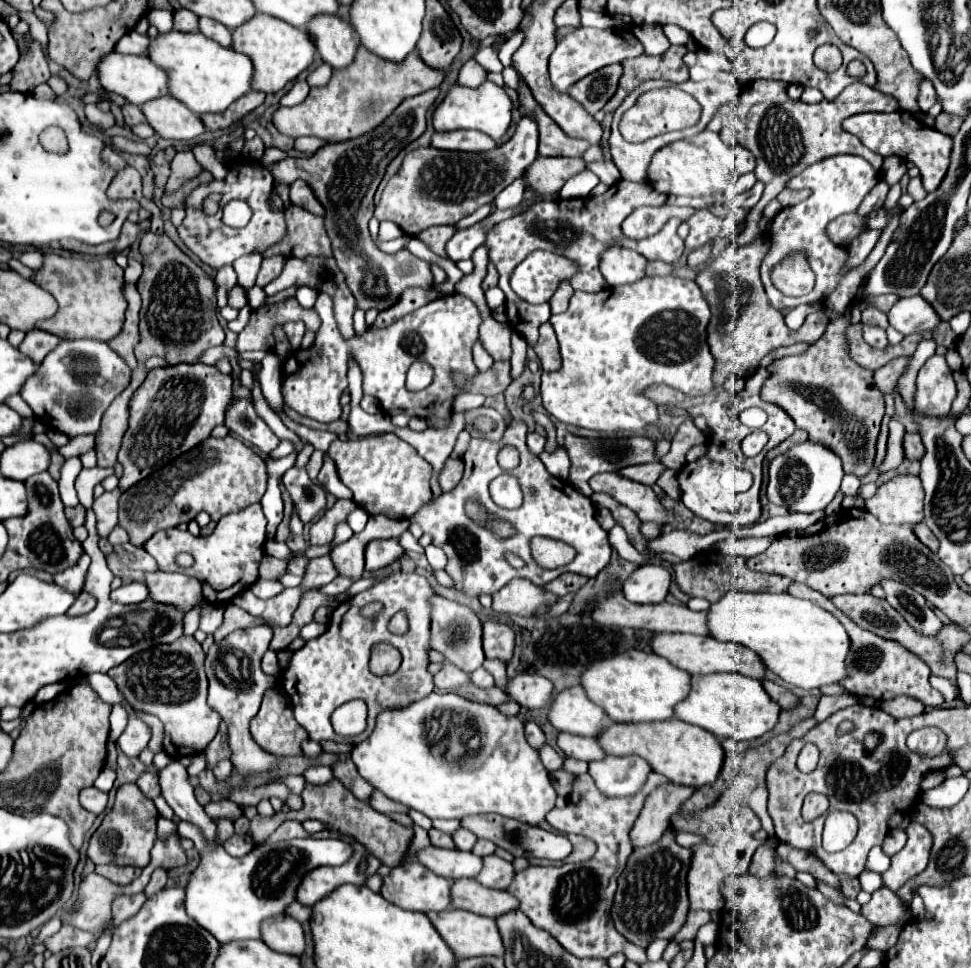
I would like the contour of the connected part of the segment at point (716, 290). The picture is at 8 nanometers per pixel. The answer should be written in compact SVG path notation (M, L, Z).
M762 234L750 244L738 246L730 244L722 254L718 254L714 260L706 262L706 266L696 274L696 284L702 290L702 296L706 298L712 318L708 324L708 346L710 352L716 360L714 364L714 374L712 382L716 386L724 386L726 378L730 372L736 372L740 376L752 376L758 368L758 362L778 346L786 344L814 344L822 338L826 326L828 326L828 316L826 312L814 312L810 314L800 330L792 332L782 320L782 314L776 312L772 306L768 306L766 292L760 282L760 264L764 256L770 252L770 236Z

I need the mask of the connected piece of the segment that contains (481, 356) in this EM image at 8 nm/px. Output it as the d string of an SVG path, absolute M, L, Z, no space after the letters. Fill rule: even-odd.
M474 344L474 364L478 366L478 370L488 370L492 366L492 356L484 350L482 344Z

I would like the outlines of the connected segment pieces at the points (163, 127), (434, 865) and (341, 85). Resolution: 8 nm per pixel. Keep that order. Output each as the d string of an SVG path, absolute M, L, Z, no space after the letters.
M170 94L146 102L142 106L142 112L146 116L146 122L154 128L160 138L192 140L204 132L200 116L188 110Z
M428 846L416 852L416 860L426 866L430 872L444 876L444 878L474 878L480 872L482 858L462 850L446 850Z
M358 46L356 58L350 66L334 68L326 86L310 88L308 98L298 106L278 108L272 120L274 126L290 138L314 136L326 140L328 144L346 142L380 126L404 98L416 96L430 88L438 88L442 80L444 72L426 66L418 52L408 54L408 58L398 64L390 60L384 62L384 58L368 52L364 46Z

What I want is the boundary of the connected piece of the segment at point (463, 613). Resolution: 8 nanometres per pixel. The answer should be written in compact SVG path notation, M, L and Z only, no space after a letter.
M440 594L430 596L430 646L444 654L444 658L452 664L456 664L466 674L472 674L472 670L480 668L484 662L482 652L482 622L476 616L476 612L464 604L458 604L454 600L448 600Z

